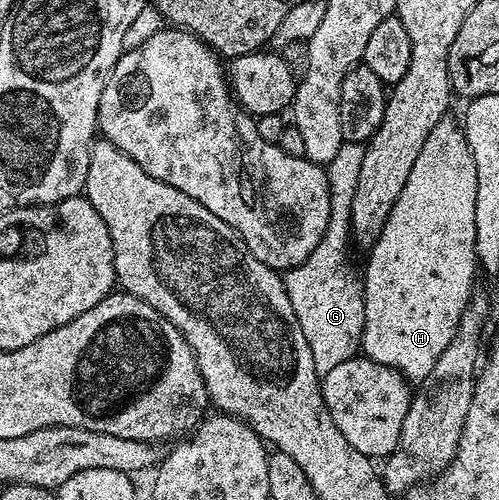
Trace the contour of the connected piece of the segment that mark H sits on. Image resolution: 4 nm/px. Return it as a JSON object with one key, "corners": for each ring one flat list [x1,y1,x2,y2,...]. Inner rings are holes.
{"corners":[[446,116,431,128,431,136,423,140,423,148,419,148,419,156,415,156,415,164,411,167,411,176,407,176,407,184,403,184,403,192,399,192,399,200,395,200,395,208,391,208,391,216,387,216,387,224,383,224,383,232,375,240,375,244,368,251,369,263,363,270,363,332,361,333,360,353,364,357,370,358,372,362,378,362,384,366,390,366,392,370,397,370,405,375,409,380,420,380,426,378,431,368,435,368,435,360,443,356,443,348,451,344,455,332,461,323,463,312,468,308,469,303,475,293,473,287,473,277,479,274,479,265,476,256,476,226,475,226,475,198,476,198,476,170,475,162,471,156,471,148,465,139,462,130,462,123,453,116]]}

